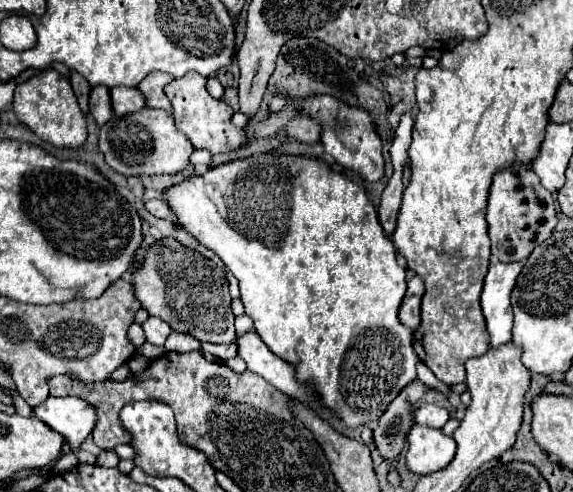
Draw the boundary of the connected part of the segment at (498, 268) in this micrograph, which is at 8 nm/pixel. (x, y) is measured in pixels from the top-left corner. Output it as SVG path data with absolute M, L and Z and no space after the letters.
M492 261L488 275L484 279L482 289L482 311L486 317L490 347L498 347L512 339L512 305L510 295L516 285L516 277L520 275L524 263L502 263Z

